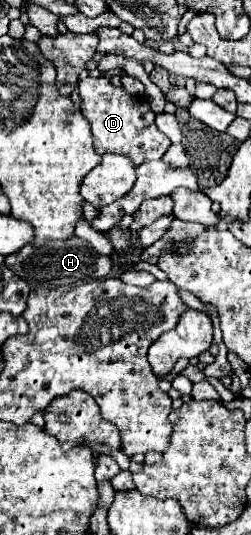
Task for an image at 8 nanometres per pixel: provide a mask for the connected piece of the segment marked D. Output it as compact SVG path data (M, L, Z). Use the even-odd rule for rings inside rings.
M85 78L79 82L79 96L81 96L81 112L91 124L93 144L97 154L113 152L113 154L127 154L135 166L145 160L157 160L153 156L163 156L169 148L169 140L157 130L155 114L149 108L145 96L131 96L123 88L115 88L109 78Z

